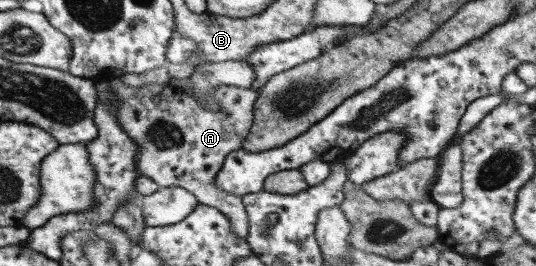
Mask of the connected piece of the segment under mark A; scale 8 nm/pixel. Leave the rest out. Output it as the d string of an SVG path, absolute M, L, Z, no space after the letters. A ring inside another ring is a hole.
M115 78L111 80L107 80L110 83L110 88L112 92L118 97L118 111L116 111L116 118L118 122L122 125L122 128L126 131L127 135L130 135L130 138L137 143L140 151L138 151L138 155L136 155L136 166L138 167L139 173L141 175L148 177L153 180L159 187L173 187L179 186L184 187L187 191L190 191L195 195L199 204L207 205L209 207L215 207L221 213L224 213L228 216L228 220L230 221L230 227L232 228L232 232L235 235L238 235L241 239L247 239L249 233L249 218L245 209L245 206L242 202L242 197L233 195L232 193L227 193L220 189L220 187L216 186L216 175L220 172L221 166L225 161L225 158L232 152L237 151L242 148L242 141L245 136L248 135L250 127L253 123L254 118L254 107L255 102L258 98L258 92L255 89L251 88L241 88L237 86L230 85L220 85L214 89L214 100L218 103L217 110L210 110L209 108L203 107L195 98L191 97L189 94L185 94L182 91L176 91L169 84L164 84L157 88L153 84L142 85L141 87L133 87L129 85L127 78Z

